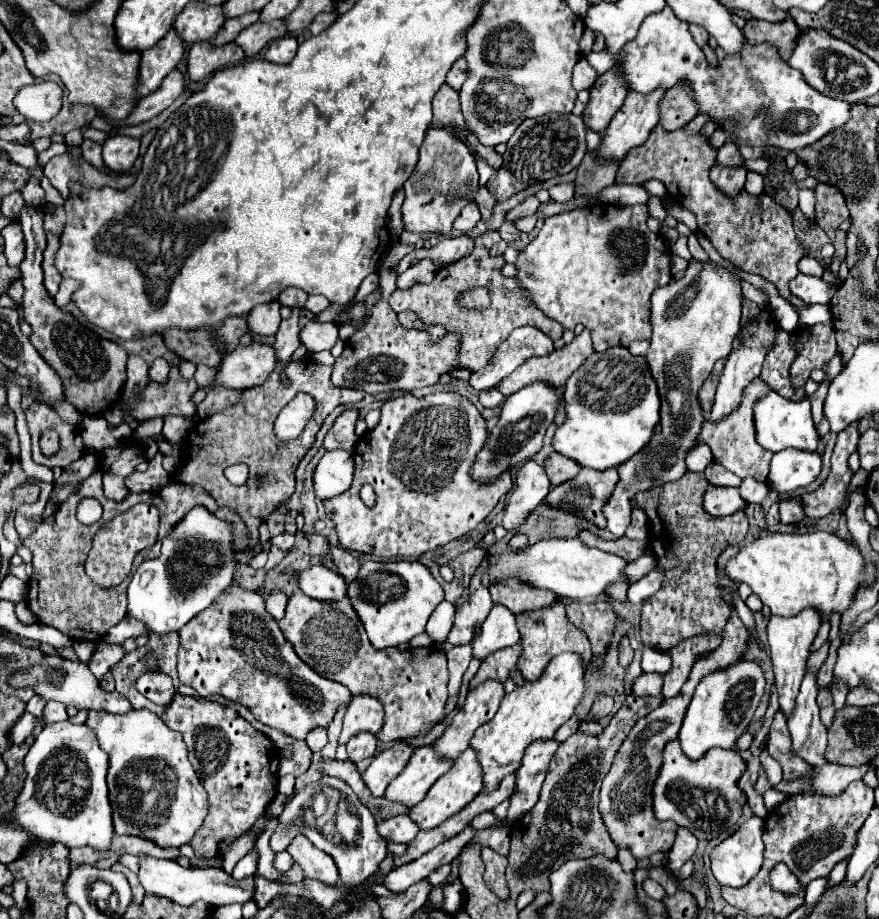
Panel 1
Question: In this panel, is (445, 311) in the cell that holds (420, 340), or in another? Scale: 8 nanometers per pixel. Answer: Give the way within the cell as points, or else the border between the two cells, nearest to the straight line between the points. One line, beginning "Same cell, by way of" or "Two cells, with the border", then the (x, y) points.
Two cells, with the border (448, 331), (458, 332), (462, 334), (462, 344), (460, 347), (458, 359), (464, 367)

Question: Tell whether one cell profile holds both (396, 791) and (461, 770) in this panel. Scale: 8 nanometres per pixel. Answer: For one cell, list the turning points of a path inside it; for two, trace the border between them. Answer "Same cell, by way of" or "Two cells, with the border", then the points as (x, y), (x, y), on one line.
Two cells, with the border (410, 809), (421, 803), (421, 800), (425, 798), (427, 792), (431, 789), (431, 786), (453, 765), (453, 761)

